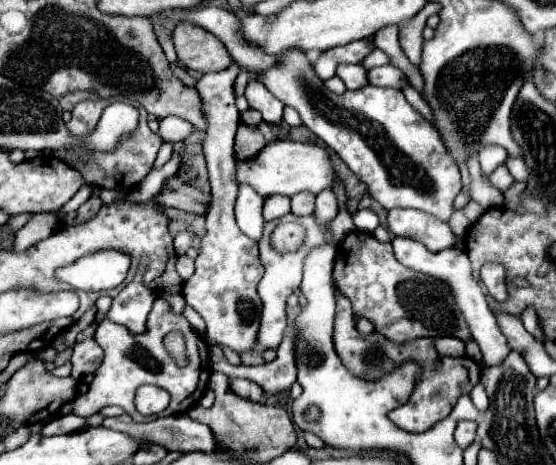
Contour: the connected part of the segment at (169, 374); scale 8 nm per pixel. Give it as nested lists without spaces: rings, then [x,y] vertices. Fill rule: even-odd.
[[[156,298],[154,306],[150,310],[150,316],[146,322],[146,332],[132,334],[126,326],[114,324],[110,320],[102,320],[96,328],[94,340],[98,342],[98,346],[104,348],[104,360],[102,360],[100,368],[94,372],[92,382],[78,386],[78,392],[74,398],[74,414],[78,414],[78,416],[92,416],[98,410],[102,410],[104,406],[124,408],[134,418],[134,422],[146,422],[146,420],[154,420],[158,416],[184,414],[186,410],[192,408],[194,402],[198,402],[202,398],[202,394],[208,386],[208,378],[210,378],[208,344],[204,342],[204,338],[198,332],[192,330],[192,326],[188,324],[186,318],[174,316],[170,312],[170,306],[160,298]],[[172,330],[184,332],[184,338],[186,338],[186,350],[188,350],[190,364],[184,368],[176,366],[176,362],[172,360],[172,356],[166,352],[166,348],[162,344],[162,338]],[[202,374],[204,374],[204,380],[202,380]],[[142,384],[154,384],[158,388],[164,388],[170,394],[168,408],[164,412],[160,412],[158,416],[142,416],[136,412],[134,392]]]

